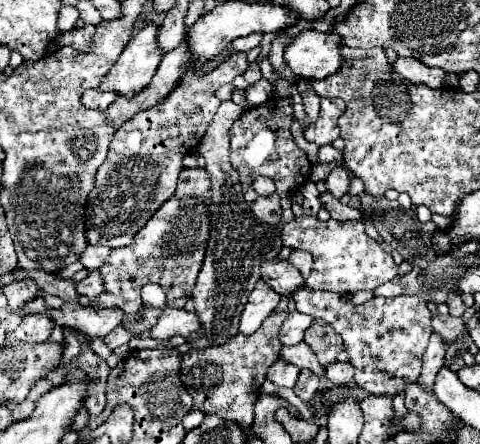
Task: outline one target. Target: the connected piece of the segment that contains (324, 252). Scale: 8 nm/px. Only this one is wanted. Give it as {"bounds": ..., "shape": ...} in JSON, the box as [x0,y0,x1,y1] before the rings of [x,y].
{"bounds":[280,216,398,294],"shape":[[[314,216],[294,218],[284,224],[280,232],[282,244],[294,250],[306,250],[314,256],[312,272],[306,278],[306,286],[318,290],[330,290],[336,294],[354,294],[358,290],[374,290],[376,286],[392,280],[398,274],[398,266],[392,256],[386,254],[376,240],[366,236],[364,222],[320,222]]]}

